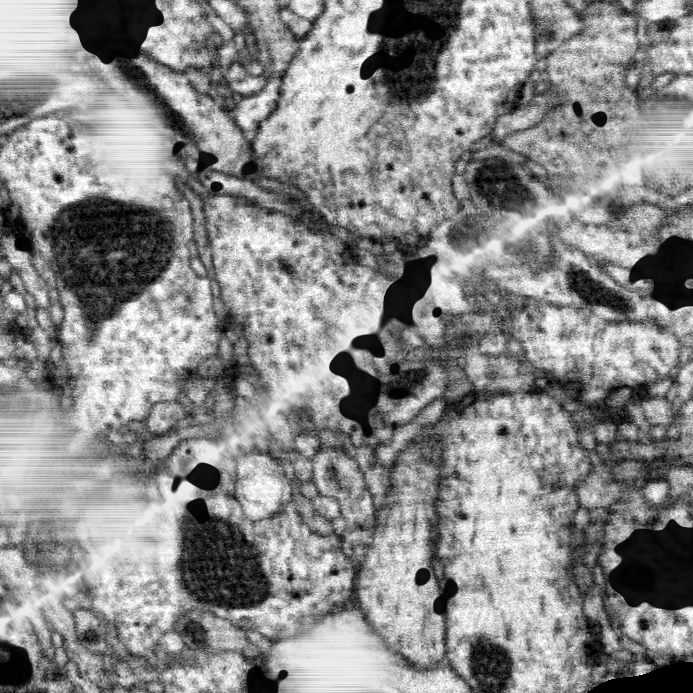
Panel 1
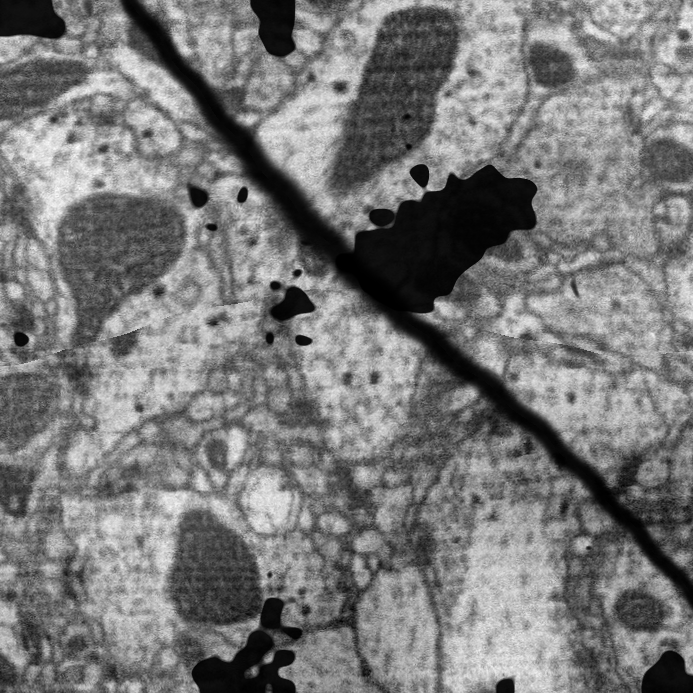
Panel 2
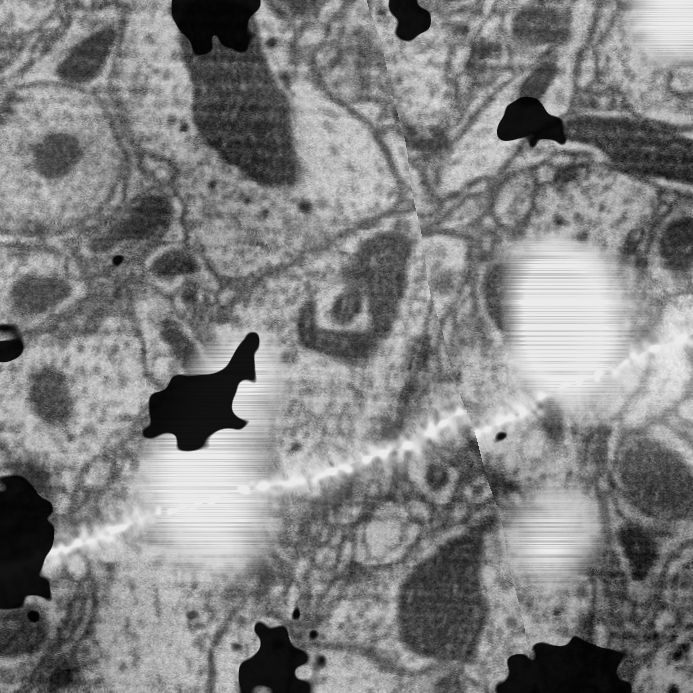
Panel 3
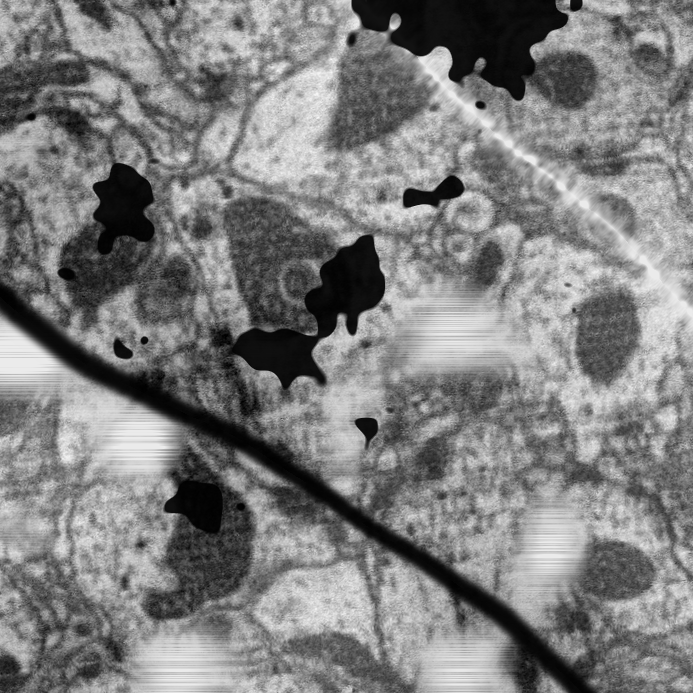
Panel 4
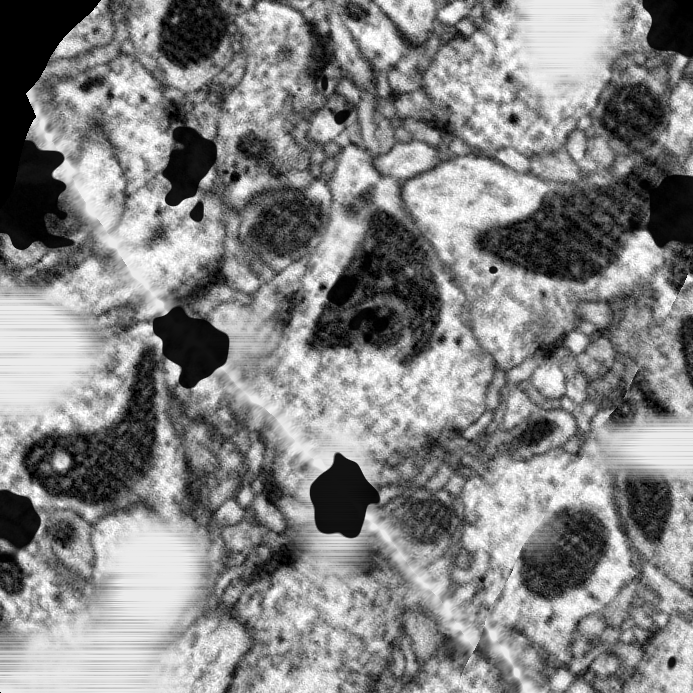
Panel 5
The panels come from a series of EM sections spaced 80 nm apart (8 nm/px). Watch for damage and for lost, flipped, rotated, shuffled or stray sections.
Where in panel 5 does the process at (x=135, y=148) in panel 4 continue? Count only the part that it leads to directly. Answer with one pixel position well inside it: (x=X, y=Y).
(x=327, y=126)

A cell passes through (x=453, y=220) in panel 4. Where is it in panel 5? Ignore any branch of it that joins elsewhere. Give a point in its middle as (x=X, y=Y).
(x=549, y=379)

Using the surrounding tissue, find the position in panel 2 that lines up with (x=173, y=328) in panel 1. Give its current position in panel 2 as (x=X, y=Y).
(x=219, y=313)

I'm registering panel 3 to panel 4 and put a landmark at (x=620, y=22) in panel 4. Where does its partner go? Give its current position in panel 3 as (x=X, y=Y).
(x=2, y=104)

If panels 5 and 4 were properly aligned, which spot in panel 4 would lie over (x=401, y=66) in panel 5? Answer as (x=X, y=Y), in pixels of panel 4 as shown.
(x=143, y=84)

